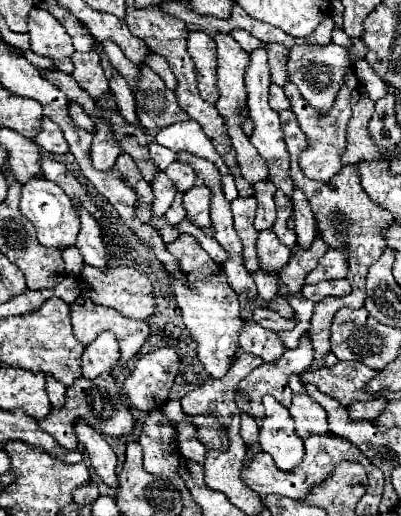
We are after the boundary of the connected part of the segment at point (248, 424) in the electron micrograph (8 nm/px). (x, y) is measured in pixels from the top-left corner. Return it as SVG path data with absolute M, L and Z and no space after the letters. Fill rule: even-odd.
M242 414L242 426L240 426L240 434L244 438L246 444L254 444L258 440L258 424L252 416Z

